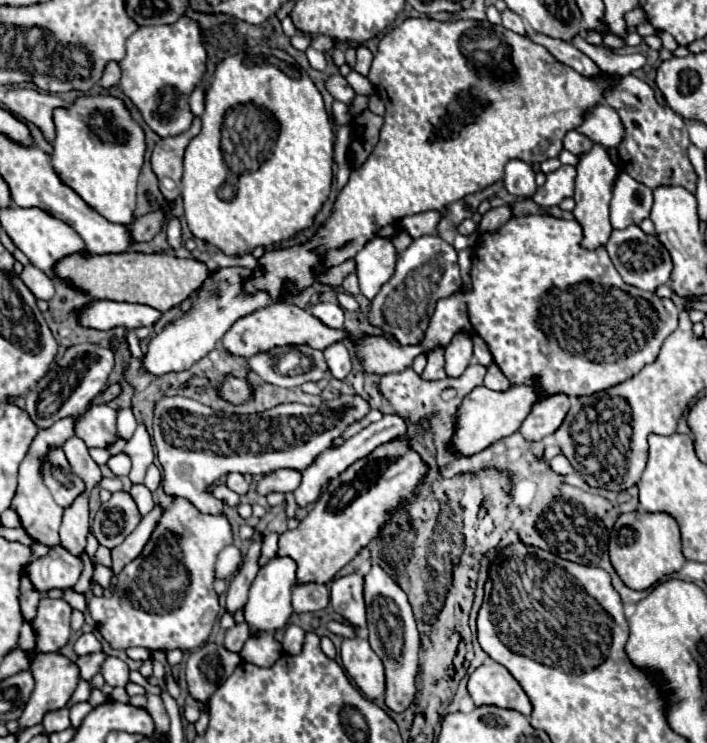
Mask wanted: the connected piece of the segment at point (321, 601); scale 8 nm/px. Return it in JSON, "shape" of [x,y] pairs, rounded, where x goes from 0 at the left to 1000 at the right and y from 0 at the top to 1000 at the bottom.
{"shape":[[[424,786],[416,789],[413,794],[413,821],[419,826],[427,824],[444,824],[447,816],[450,821],[461,818],[467,810],[467,797],[458,786]]]}

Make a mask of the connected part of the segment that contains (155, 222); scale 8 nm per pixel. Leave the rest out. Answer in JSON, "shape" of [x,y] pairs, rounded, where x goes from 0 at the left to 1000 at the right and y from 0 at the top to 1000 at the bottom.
{"shape":[[[218,283],[192,293],[187,301],[187,320],[192,326],[215,323],[229,310],[232,296],[235,296],[235,283]]]}

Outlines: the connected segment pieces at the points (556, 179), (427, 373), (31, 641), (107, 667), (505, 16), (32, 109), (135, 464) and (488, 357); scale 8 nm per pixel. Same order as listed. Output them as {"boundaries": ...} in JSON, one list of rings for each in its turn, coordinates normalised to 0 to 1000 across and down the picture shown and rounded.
{"boundaries":[[[[795,223],[792,229],[772,237],[772,248],[758,256],[752,269],[769,280],[789,277],[798,266],[806,266],[812,261],[812,242],[815,242],[815,226]]],[[[614,468],[603,479],[605,479],[605,490],[600,495],[600,509],[603,511],[631,509],[631,501],[628,501],[628,468]]],[[[34,837],[31,851],[28,851],[28,872],[31,872],[42,886],[48,886],[48,880],[51,880],[51,859],[48,859],[48,851],[45,851],[45,845],[42,845],[40,837]]],[[[161,883],[150,886],[150,891],[144,894],[144,910],[156,923],[178,923],[184,915],[181,907],[184,907],[181,896]]],[[[713,13],[710,16],[710,35],[719,38],[719,40],[724,40],[724,43],[730,43],[730,46],[738,46],[738,48],[744,46],[741,27],[733,19],[727,19],[724,13]]],[[[45,118],[11,121],[8,132],[3,137],[8,140],[8,145],[17,153],[54,170],[68,191],[74,191],[79,183],[79,172],[76,172],[76,162],[74,162],[76,148],[96,145],[96,140],[91,135],[85,135],[82,129],[65,127],[57,121],[45,121]]],[[[195,571],[190,587],[181,592],[175,608],[187,616],[187,633],[181,638],[181,643],[187,646],[187,651],[201,651],[204,649],[204,638],[207,630],[215,624],[218,619],[218,606],[215,606],[215,592],[204,576],[204,571]]],[[[673,450],[668,454],[669,459],[669,476],[673,479],[673,487],[682,490],[682,493],[693,493],[696,487],[696,476],[693,476],[693,468],[687,466],[687,460],[682,455],[676,455]]]]}

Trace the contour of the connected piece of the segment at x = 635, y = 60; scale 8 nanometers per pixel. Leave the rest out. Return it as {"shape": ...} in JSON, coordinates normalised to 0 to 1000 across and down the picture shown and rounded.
{"shape":[[[815,46],[806,54],[806,59],[815,62],[820,70],[826,70],[849,94],[854,94],[860,100],[885,102],[894,94],[902,94],[902,92],[908,92],[914,86],[914,75],[908,75],[908,73],[885,73],[885,75],[880,75],[880,73],[871,73],[871,70],[866,70],[860,65],[829,57],[829,51],[823,46]]]}

